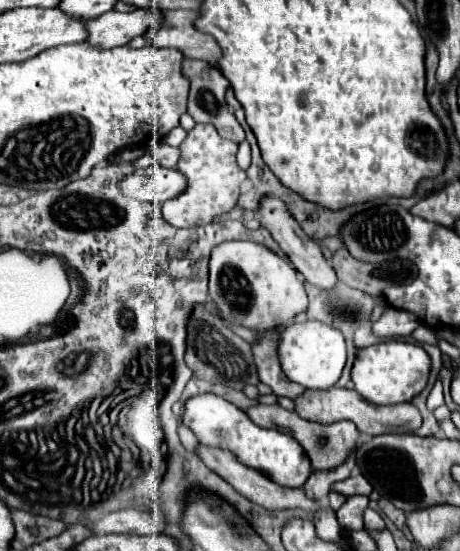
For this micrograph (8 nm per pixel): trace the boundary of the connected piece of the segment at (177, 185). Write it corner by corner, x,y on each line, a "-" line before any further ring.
161,165
135,171
133,175
127,175
125,181
121,181
121,191
127,197
147,203
163,203
167,199
175,199
185,189
187,177
177,169
165,169

